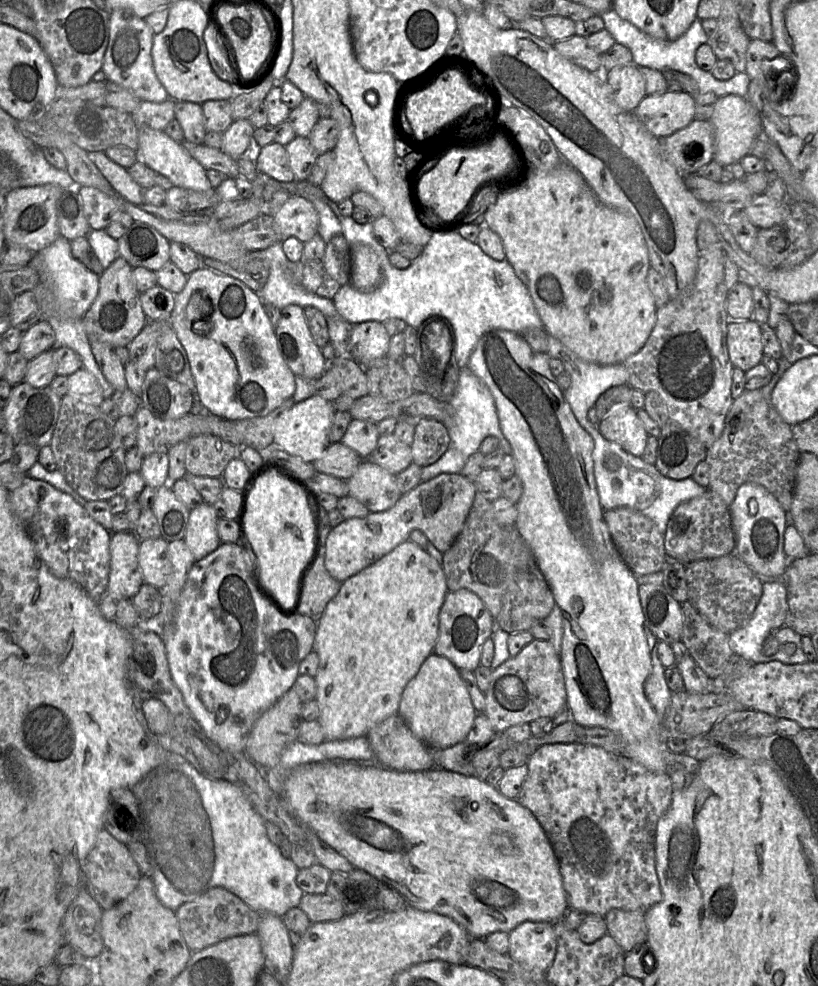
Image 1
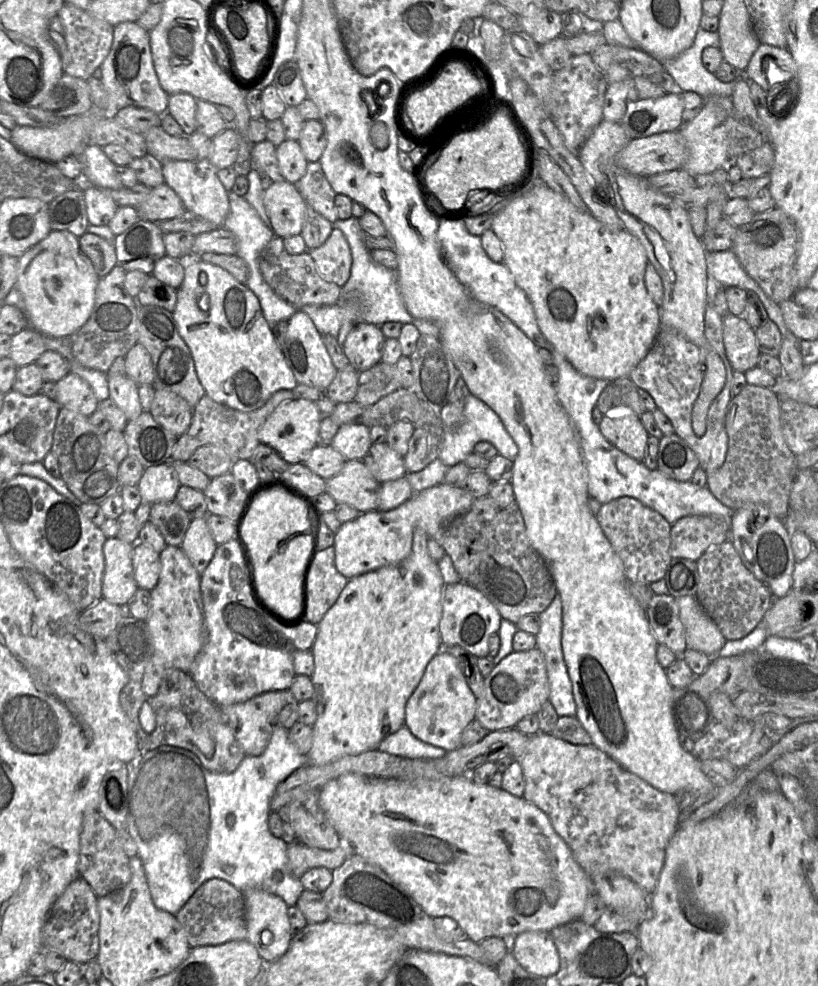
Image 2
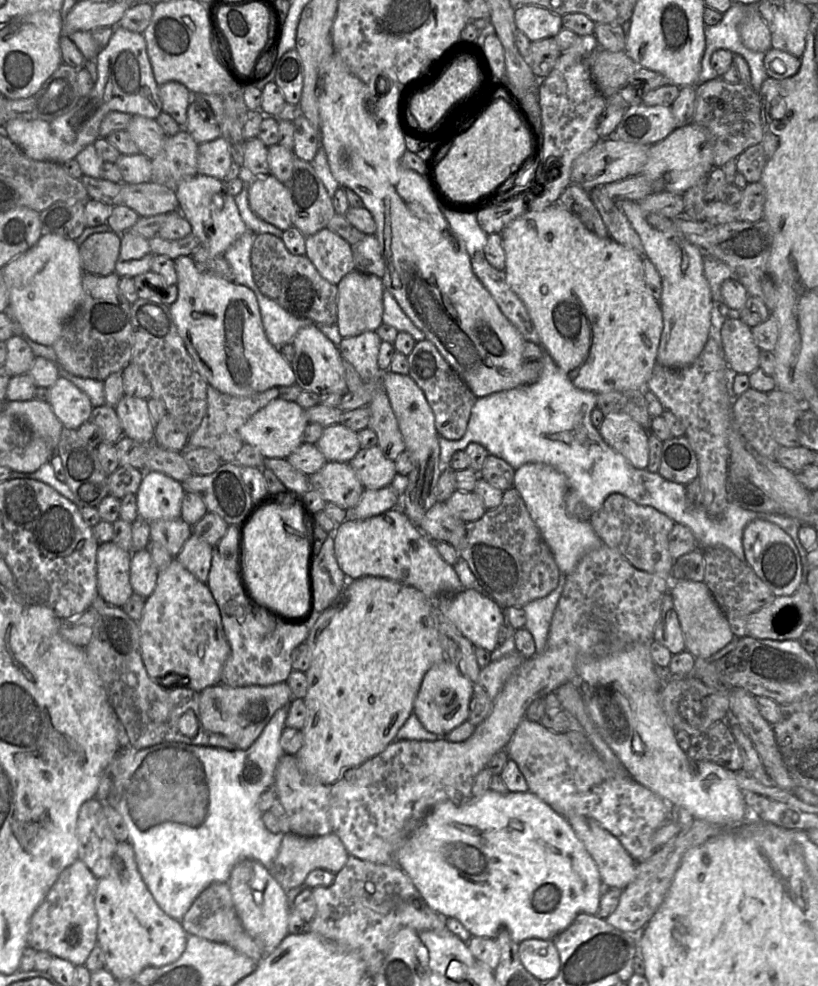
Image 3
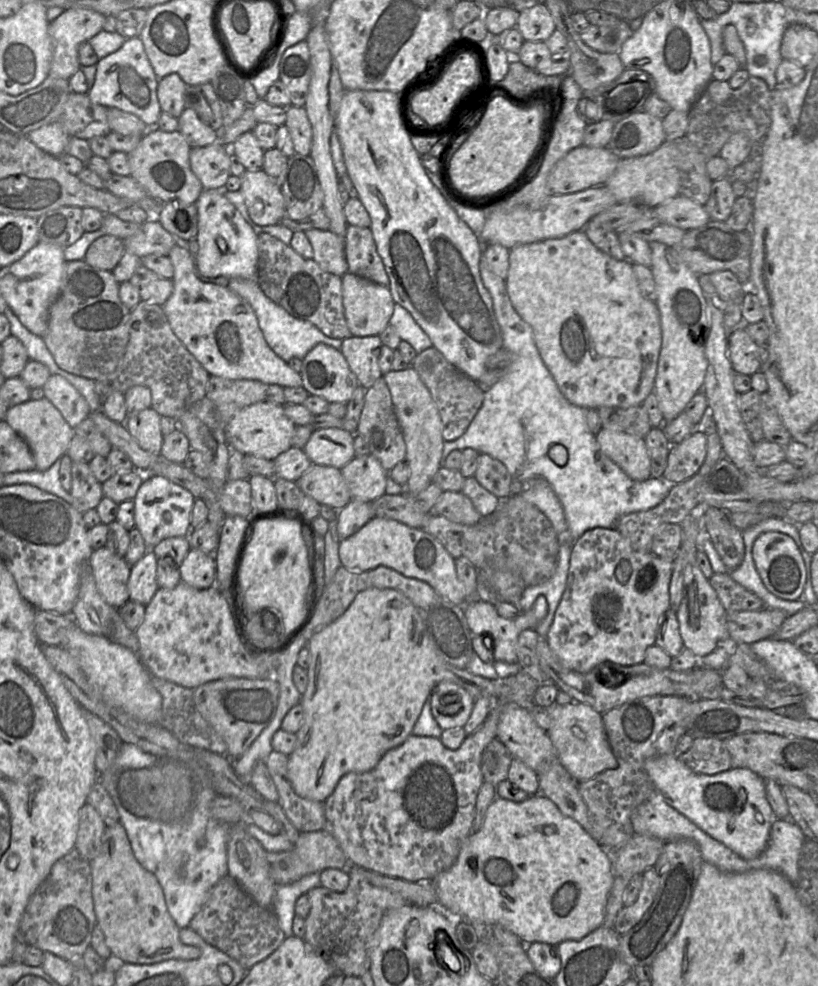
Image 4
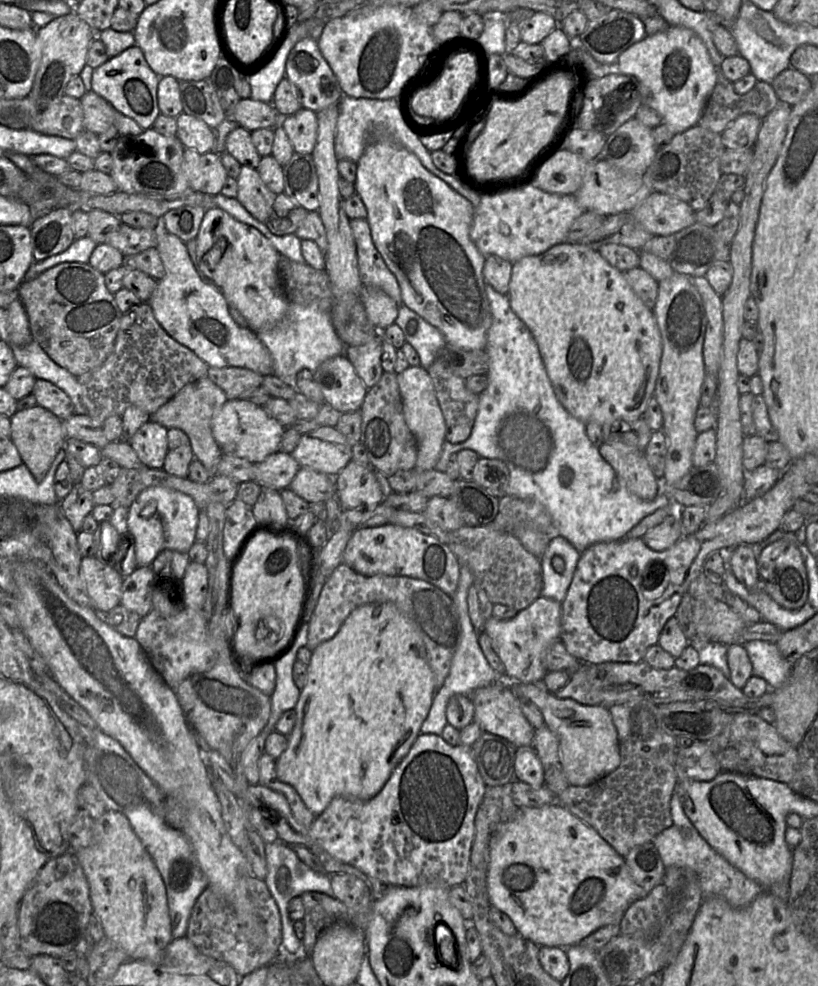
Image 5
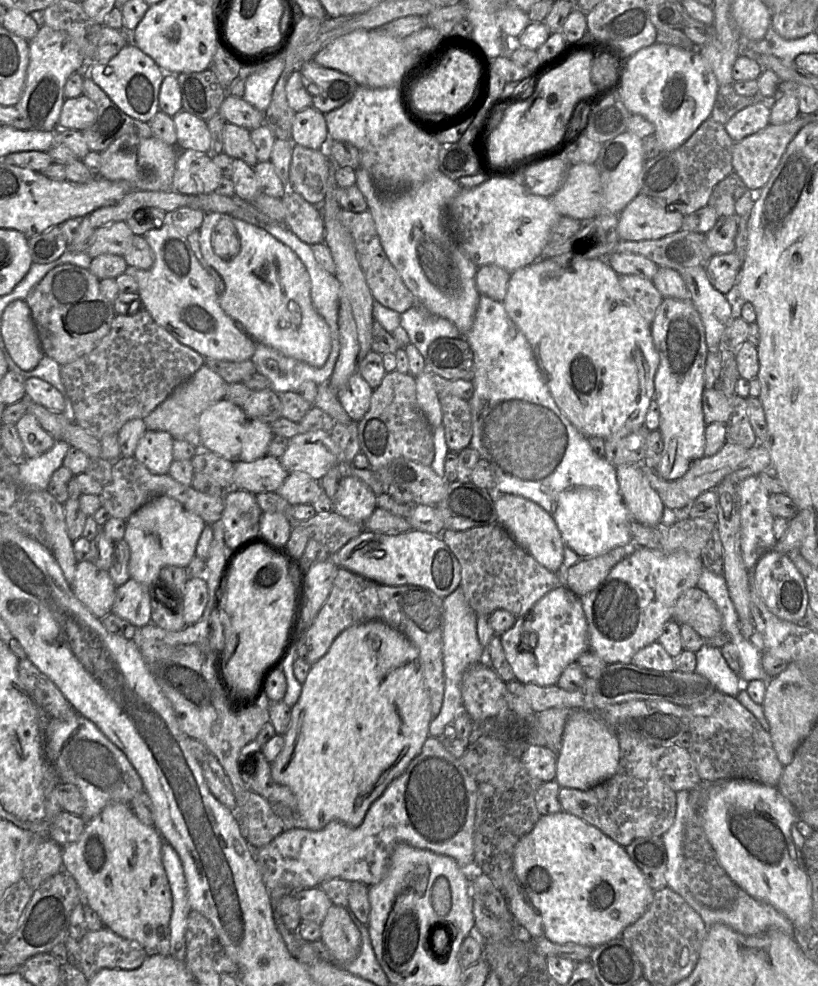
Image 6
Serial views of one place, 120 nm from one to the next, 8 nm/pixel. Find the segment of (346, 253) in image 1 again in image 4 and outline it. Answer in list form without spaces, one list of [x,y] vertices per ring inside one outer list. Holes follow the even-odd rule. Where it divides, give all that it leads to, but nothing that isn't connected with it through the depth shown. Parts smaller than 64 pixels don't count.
[[[310,229],[304,232],[313,248],[313,260],[321,269],[340,277],[348,273],[345,237],[329,230]]]

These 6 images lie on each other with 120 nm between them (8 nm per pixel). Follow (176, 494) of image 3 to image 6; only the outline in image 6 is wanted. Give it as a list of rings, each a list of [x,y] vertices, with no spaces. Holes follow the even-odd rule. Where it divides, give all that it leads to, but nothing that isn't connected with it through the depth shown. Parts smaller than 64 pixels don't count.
[[[168,496],[154,498],[140,507],[127,519],[123,538],[130,548],[130,578],[150,590],[159,580],[163,567],[187,567],[196,555],[197,542],[205,525],[200,516]]]

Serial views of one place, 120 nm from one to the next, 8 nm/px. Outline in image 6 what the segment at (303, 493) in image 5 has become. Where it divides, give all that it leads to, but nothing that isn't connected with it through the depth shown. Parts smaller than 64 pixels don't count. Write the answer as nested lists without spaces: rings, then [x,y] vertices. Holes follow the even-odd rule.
[[[291,472],[276,491],[291,505],[312,504],[322,492],[320,481],[305,472]]]

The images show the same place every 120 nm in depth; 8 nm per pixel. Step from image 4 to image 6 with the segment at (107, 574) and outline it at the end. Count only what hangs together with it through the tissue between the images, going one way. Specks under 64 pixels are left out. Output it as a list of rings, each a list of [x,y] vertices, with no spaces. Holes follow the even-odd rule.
[[[89,560],[77,563],[71,589],[97,618],[102,619],[112,612],[117,587],[108,571],[98,568]]]

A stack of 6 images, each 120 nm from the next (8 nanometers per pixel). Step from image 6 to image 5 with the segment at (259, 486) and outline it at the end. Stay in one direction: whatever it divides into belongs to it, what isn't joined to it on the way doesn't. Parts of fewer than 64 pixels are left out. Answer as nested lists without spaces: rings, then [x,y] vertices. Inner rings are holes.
[[[277,451],[254,464],[254,482],[281,491],[288,488],[301,466],[290,453]]]

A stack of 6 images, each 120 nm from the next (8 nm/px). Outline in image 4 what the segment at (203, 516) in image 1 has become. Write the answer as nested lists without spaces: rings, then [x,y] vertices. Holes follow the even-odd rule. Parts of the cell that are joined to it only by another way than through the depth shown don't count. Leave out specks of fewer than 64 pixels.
[[[191,548],[179,566],[181,581],[197,589],[207,589],[216,583],[214,555]]]

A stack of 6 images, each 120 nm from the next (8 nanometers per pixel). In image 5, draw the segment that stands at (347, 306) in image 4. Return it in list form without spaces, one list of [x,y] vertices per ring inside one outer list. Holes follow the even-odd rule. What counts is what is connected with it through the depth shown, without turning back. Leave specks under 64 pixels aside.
[[[364,286],[360,300],[367,318],[380,332],[395,322],[399,305],[382,290]]]

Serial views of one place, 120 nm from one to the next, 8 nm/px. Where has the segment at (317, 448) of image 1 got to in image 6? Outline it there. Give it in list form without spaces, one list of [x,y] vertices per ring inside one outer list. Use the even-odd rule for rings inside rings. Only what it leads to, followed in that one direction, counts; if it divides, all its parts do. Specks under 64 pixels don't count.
[[[221,399],[205,409],[199,418],[201,448],[226,460],[252,462],[267,455],[268,446],[274,437],[269,424],[249,418],[241,407]]]

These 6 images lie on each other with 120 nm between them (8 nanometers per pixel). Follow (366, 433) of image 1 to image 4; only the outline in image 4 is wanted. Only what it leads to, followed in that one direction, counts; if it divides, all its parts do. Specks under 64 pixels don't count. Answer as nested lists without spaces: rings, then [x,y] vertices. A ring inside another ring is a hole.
[[[338,427],[314,430],[303,451],[312,464],[341,469],[355,457],[354,433]]]

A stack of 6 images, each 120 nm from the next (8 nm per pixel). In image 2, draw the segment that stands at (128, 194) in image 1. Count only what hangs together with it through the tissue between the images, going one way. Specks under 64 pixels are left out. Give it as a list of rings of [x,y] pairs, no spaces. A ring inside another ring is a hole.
[[[89,145],[82,156],[83,178],[101,189],[120,189],[123,186],[117,176],[116,165],[105,155],[101,147]]]

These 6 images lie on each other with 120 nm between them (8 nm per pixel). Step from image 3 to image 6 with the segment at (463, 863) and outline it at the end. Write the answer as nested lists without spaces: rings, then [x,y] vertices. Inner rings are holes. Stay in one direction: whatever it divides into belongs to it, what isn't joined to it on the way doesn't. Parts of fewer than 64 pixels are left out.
[[[562,810],[555,814],[541,815],[533,830],[523,836],[516,844],[513,853],[513,886],[510,889],[510,897],[507,899],[507,902],[518,928],[530,936],[530,938],[544,937],[558,944],[576,943],[595,948],[621,936],[622,931],[628,925],[638,920],[653,901],[654,892],[648,885],[641,870],[627,854],[625,847],[611,839],[596,826]]]

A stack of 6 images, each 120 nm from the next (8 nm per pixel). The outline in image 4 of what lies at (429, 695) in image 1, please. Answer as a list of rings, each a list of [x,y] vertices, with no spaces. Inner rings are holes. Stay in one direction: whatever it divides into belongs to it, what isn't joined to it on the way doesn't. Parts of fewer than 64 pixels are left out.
[[[449,681],[439,682],[429,698],[433,717],[443,730],[463,727],[475,702],[468,691]]]

